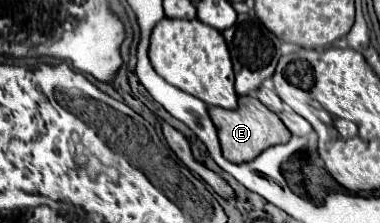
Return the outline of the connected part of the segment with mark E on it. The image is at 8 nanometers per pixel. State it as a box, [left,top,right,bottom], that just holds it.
[209,97,291,163]

